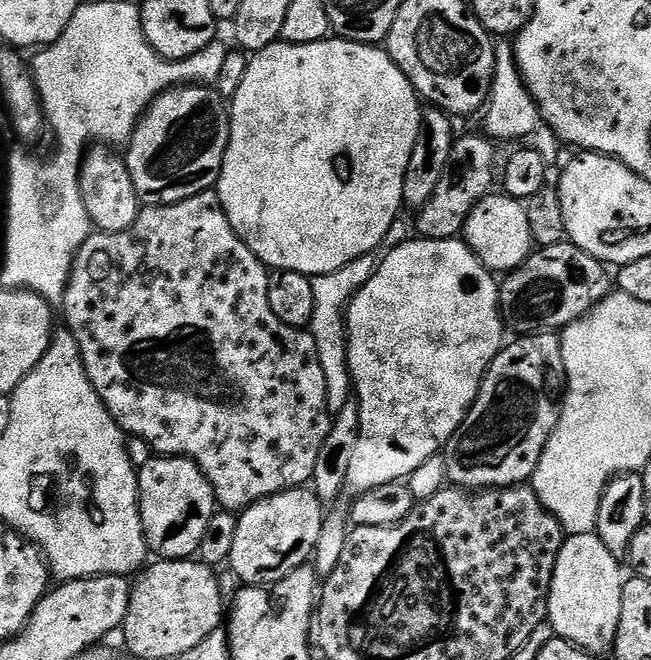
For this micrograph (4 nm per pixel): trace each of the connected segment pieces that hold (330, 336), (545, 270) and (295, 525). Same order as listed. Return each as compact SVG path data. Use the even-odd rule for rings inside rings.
M376 252L366 254L362 258L354 258L354 262L346 262L342 270L334 270L330 274L312 277L314 286L314 314L310 331L314 338L314 346L318 346L318 362L322 366L322 374L326 374L326 402L328 411L335 414L346 406L353 395L352 375L348 369L348 337L346 335L346 313L348 304L358 289L366 286L370 278L380 268L381 257Z
M571 242L533 251L522 266L499 281L500 317L504 319L505 329L520 336L562 330L610 295L614 280L608 272L601 260L586 254L586 250Z
M311 487L291 488L259 500L249 508L243 509L238 516L238 534L234 538L234 550L230 550L228 564L232 572L244 586L271 586L282 582L294 570L305 567L312 559L318 546L318 534L322 534L325 505L320 503Z

